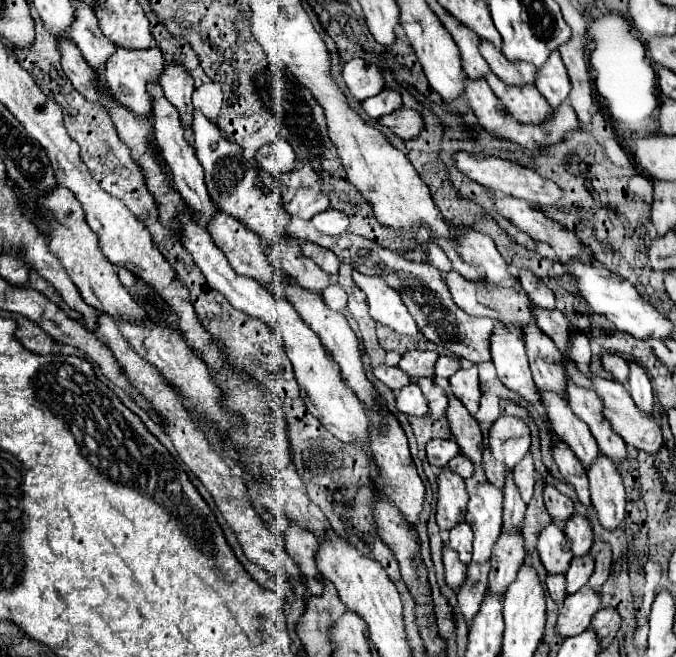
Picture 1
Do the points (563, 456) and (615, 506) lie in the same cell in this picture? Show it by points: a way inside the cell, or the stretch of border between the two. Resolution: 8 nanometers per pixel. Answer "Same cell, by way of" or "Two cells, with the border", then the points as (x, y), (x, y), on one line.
Two cells, with the border (586, 469), (586, 473), (589, 479), (590, 497), (593, 508)

